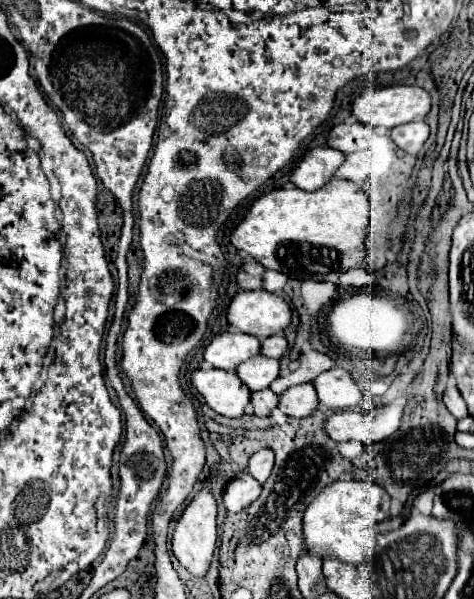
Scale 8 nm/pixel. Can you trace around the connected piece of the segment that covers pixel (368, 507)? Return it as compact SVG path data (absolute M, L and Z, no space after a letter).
M337 479L335 483L329 483L329 487L323 487L323 491L319 491L319 495L305 509L303 535L307 549L321 559L337 557L339 561L351 565L361 565L367 561L377 547L375 523L385 519L381 513L383 495L385 491L373 481Z

